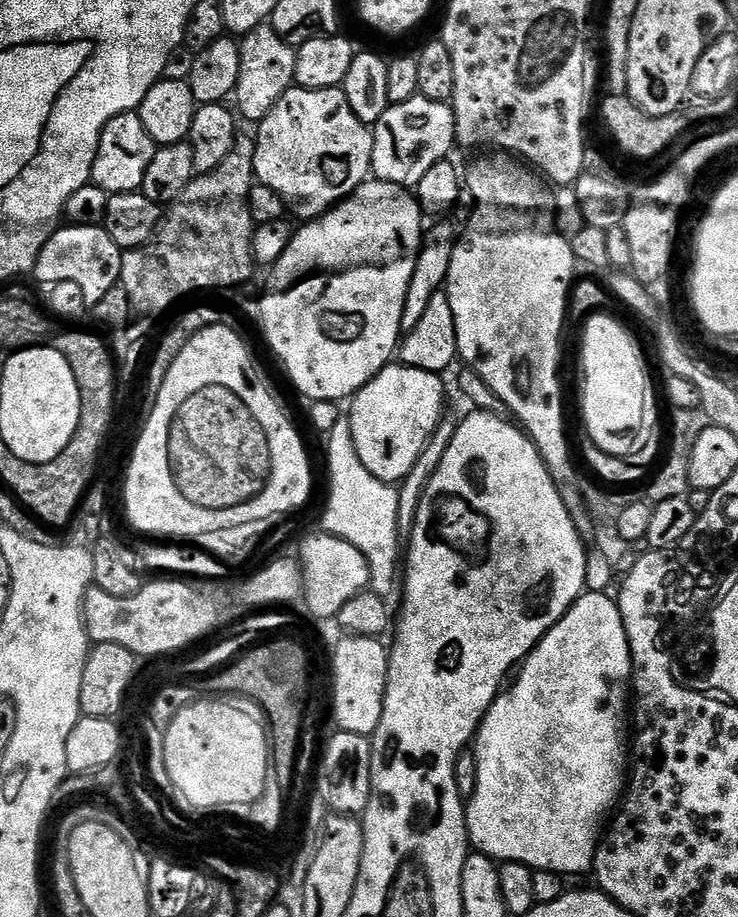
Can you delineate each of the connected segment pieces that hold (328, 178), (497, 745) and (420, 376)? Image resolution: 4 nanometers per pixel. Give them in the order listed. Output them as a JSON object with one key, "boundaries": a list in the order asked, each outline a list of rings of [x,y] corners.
{"boundaries":[[[[293,87],[286,94],[282,94],[282,98],[278,98],[278,102],[270,110],[270,114],[266,114],[264,120],[259,121],[257,132],[254,132],[256,141],[256,153],[254,154],[254,170],[256,171],[256,180],[261,184],[270,186],[270,190],[274,190],[284,199],[285,209],[289,213],[292,212],[297,216],[297,221],[307,222],[315,220],[321,216],[323,212],[329,212],[334,205],[345,200],[359,184],[369,179],[372,170],[372,128],[364,124],[356,117],[354,110],[350,110],[350,102],[346,98],[343,87],[327,88],[326,90],[310,90],[309,88]]],[[[585,591],[554,627],[542,637],[540,643],[528,653],[519,669],[520,677],[512,688],[505,687],[488,707],[484,721],[474,737],[474,751],[478,766],[478,782],[474,794],[467,801],[468,839],[477,853],[492,857],[497,862],[518,862],[541,872],[567,874],[584,872],[593,867],[596,850],[602,840],[605,827],[604,815],[617,807],[626,788],[626,773],[630,768],[630,681],[632,679],[632,655],[622,622],[619,603],[611,600],[608,592]]],[[[399,362],[387,364],[362,390],[351,397],[352,413],[347,417],[352,427],[354,446],[358,450],[358,458],[362,458],[362,466],[374,474],[384,484],[399,485],[414,469],[419,455],[434,435],[436,428],[446,412],[446,384],[437,373],[411,368]]]]}

